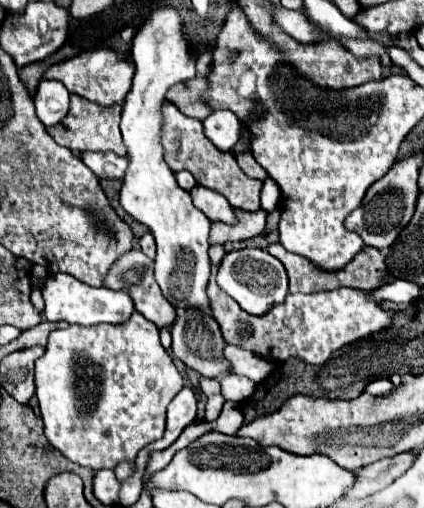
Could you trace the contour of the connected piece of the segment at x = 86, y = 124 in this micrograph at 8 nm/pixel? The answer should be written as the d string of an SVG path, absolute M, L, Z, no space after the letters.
M70 95L70 113L64 117L64 121L60 121L60 125L48 127L46 131L58 145L62 145L74 153L112 151L116 155L126 155L122 135L120 135L120 117L122 117L122 109L118 105L100 107L80 95Z

